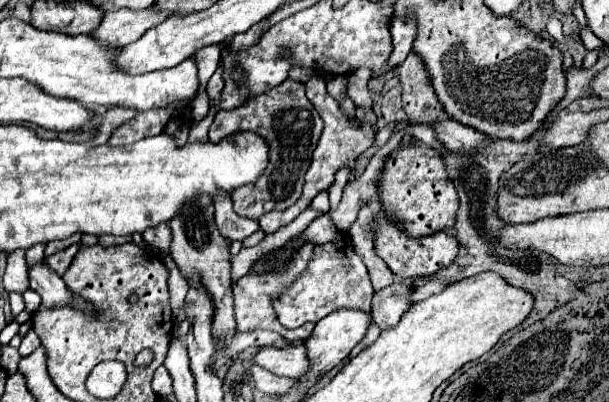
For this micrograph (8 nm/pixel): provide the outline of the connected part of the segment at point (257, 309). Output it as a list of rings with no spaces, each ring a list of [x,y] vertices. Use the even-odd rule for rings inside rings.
[[[305,243],[295,255],[293,255],[293,263],[287,271],[283,273],[273,273],[273,275],[255,275],[255,273],[249,273],[245,277],[241,277],[235,285],[233,285],[233,301],[235,301],[235,317],[237,317],[237,323],[239,323],[239,331],[257,331],[257,329],[267,329],[267,331],[275,331],[279,335],[285,337],[285,341],[295,341],[295,339],[307,339],[313,331],[313,323],[309,325],[301,325],[297,329],[285,329],[279,321],[277,321],[277,315],[273,313],[273,295],[277,293],[285,293],[285,289],[289,289],[289,283],[293,279],[297,279],[301,275],[301,271],[305,271],[305,265],[309,265],[309,257],[313,257],[313,249],[315,249],[315,243]]]

